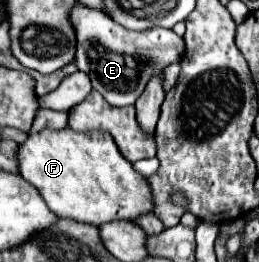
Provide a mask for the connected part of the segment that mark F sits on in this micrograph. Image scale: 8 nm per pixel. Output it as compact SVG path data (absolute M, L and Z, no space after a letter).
M71 127L61 131L43 129L41 133L29 135L29 139L19 145L17 157L21 177L39 189L47 207L57 217L99 227L119 219L137 221L141 215L153 211L149 181L117 151L109 133L83 135Z

